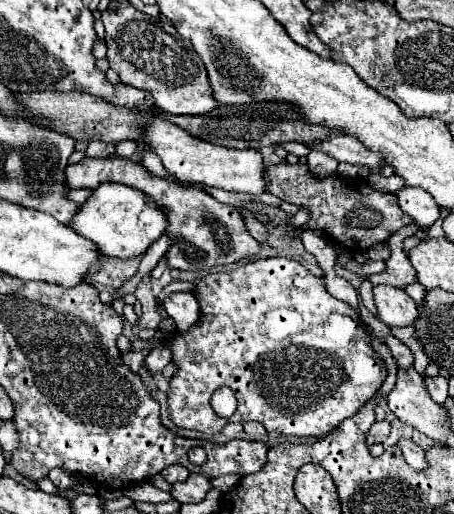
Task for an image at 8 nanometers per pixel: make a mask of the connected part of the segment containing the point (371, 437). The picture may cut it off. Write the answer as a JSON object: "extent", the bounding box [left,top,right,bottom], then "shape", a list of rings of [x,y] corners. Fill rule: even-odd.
{"extent":[366,420,390,446],"shape":[[[382,420],[382,422],[374,422],[372,428],[368,430],[368,440],[366,444],[370,446],[370,442],[384,442],[390,434],[390,422],[388,420]]]}

